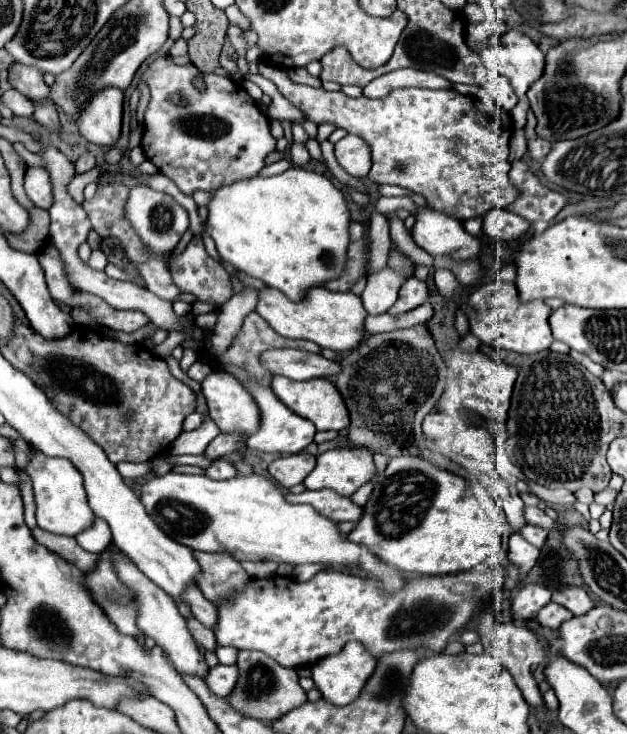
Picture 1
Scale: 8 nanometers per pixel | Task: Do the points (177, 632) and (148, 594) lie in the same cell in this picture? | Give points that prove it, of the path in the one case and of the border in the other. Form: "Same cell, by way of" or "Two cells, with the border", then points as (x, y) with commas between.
Same cell, by way of (176, 632)

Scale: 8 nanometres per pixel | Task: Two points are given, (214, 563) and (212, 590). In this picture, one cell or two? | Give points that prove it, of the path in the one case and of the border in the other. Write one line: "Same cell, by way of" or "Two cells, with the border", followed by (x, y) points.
Same cell, by way of (212, 579)

